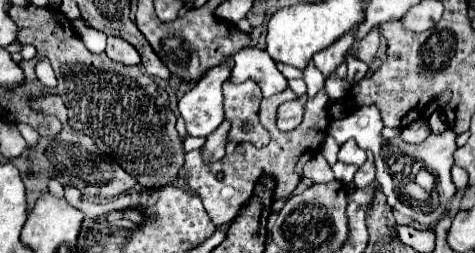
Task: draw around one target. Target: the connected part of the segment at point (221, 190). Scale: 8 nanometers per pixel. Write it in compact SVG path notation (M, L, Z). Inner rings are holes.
M284 90L284 94L276 94L274 98L264 98L260 104L260 124L270 132L270 144L266 144L264 148L254 148L252 144L238 144L236 152L232 156L224 156L218 162L212 164L204 164L204 160L200 158L200 150L192 150L184 156L184 184L188 190L196 192L202 200L204 200L204 208L210 216L210 220L214 224L224 224L226 220L232 220L236 216L236 210L240 210L254 194L254 188L258 184L258 180L262 176L272 176L274 178L274 192L272 192L272 200L284 198L288 196L298 180L302 178L302 168L304 164L318 152L320 144L324 142L330 118L328 118L328 96L324 94L324 90L320 90L314 98L308 100L306 104L306 112L304 112L304 120L298 128L290 130L290 132L280 132L276 128L276 106L280 102L286 100L294 100L296 96L292 94L292 90Z

